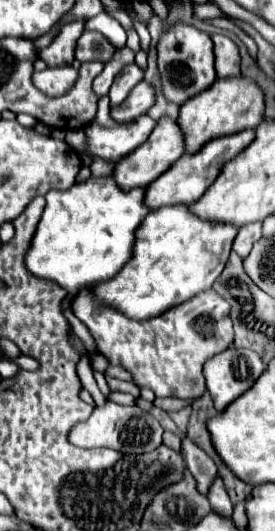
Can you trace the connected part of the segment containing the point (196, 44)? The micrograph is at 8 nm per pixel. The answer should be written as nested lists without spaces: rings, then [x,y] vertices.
[[[176,22],[174,26],[166,28],[158,44],[158,68],[162,72],[162,92],[170,102],[182,104],[200,94],[204,88],[210,88],[210,84],[216,80],[210,36],[184,22]]]

